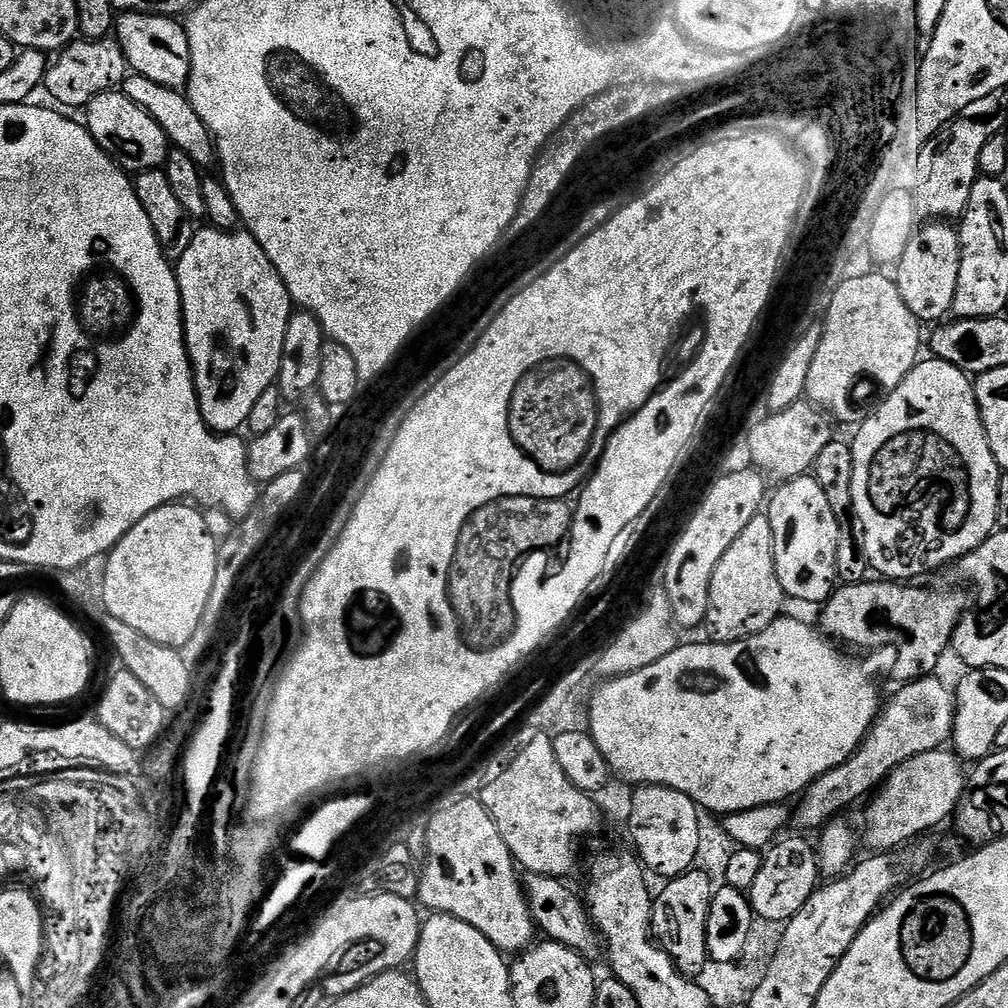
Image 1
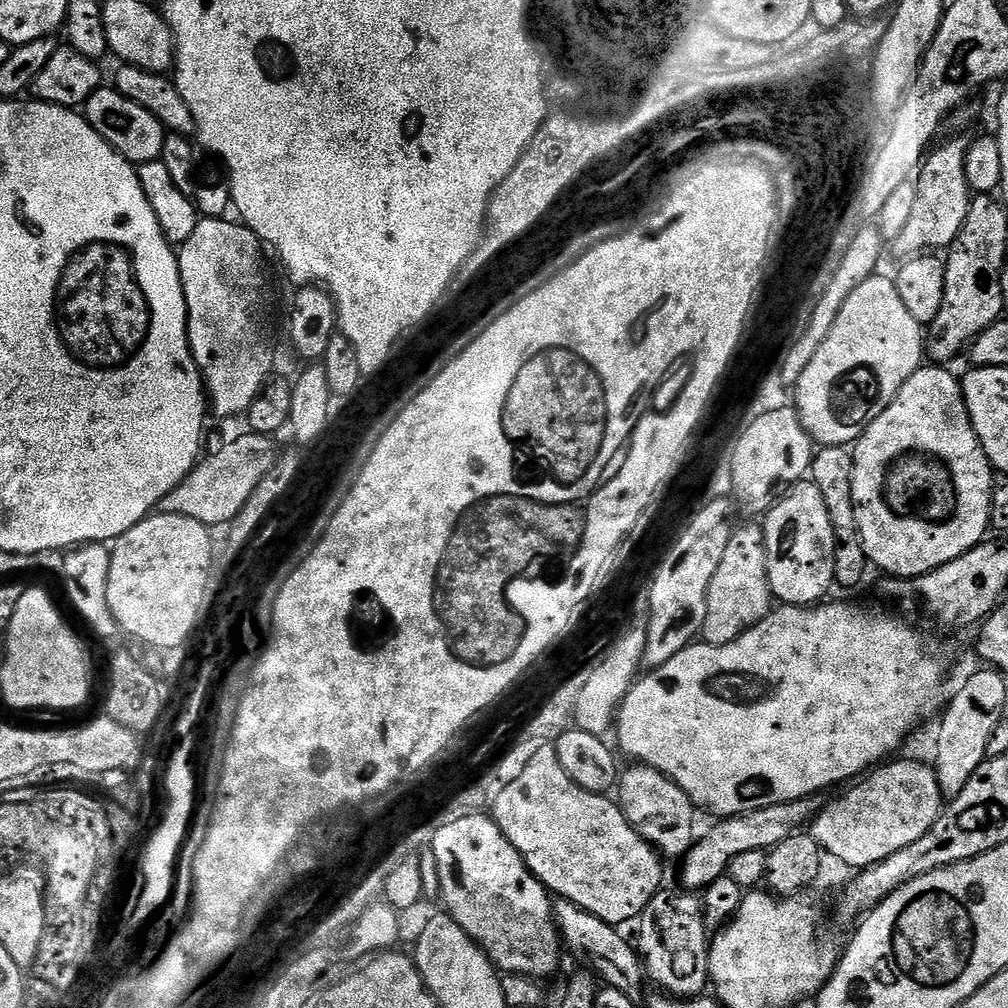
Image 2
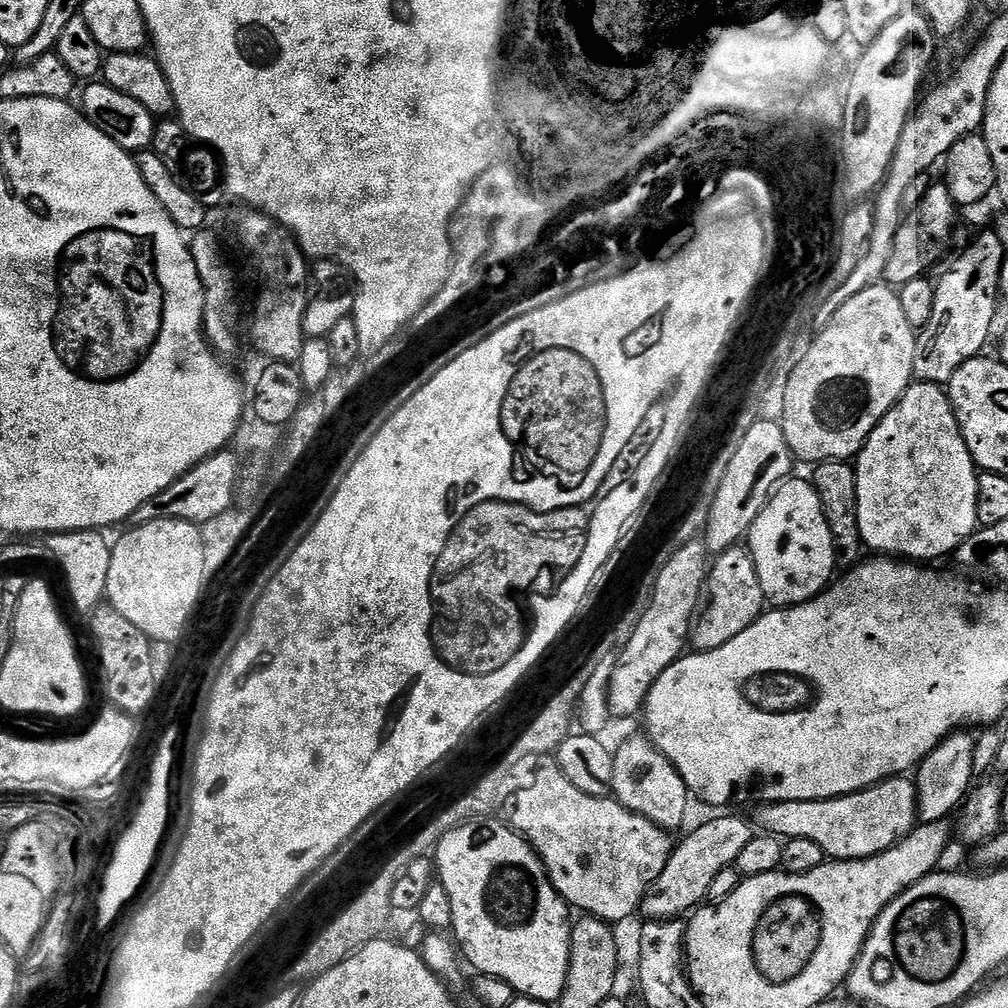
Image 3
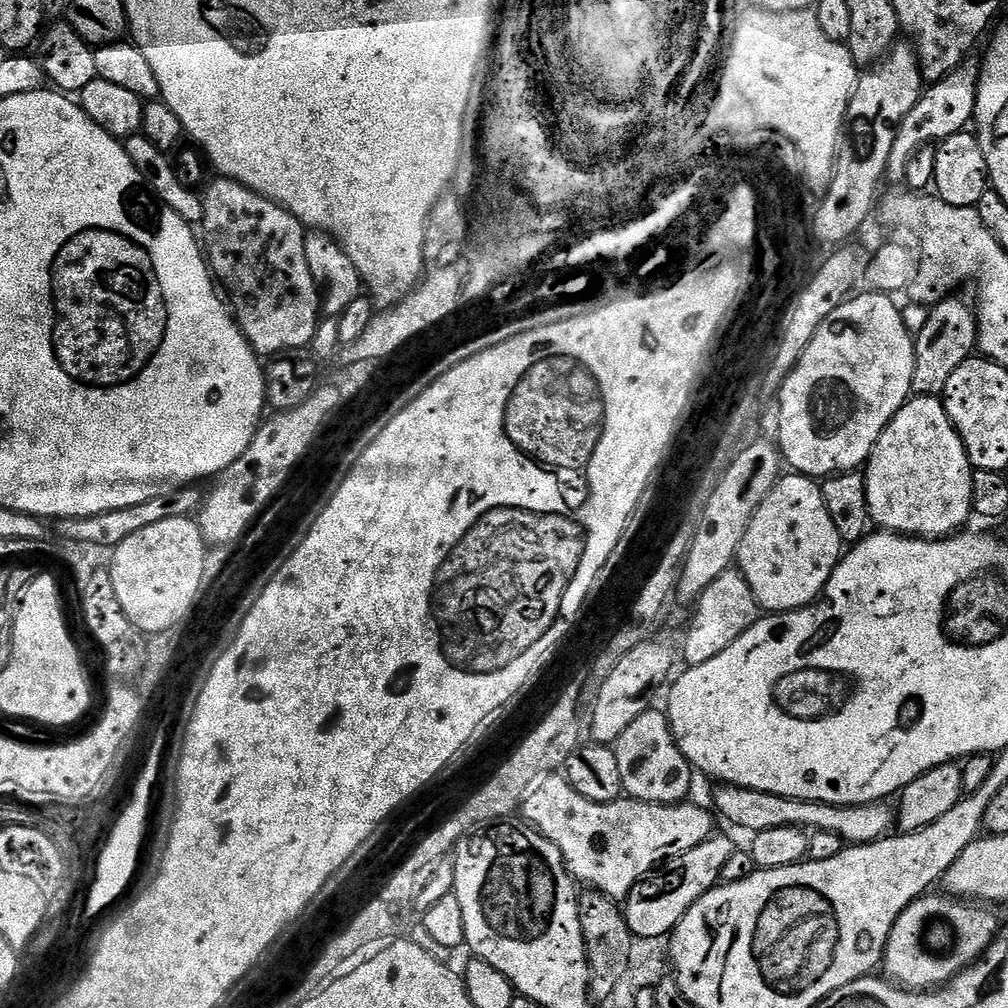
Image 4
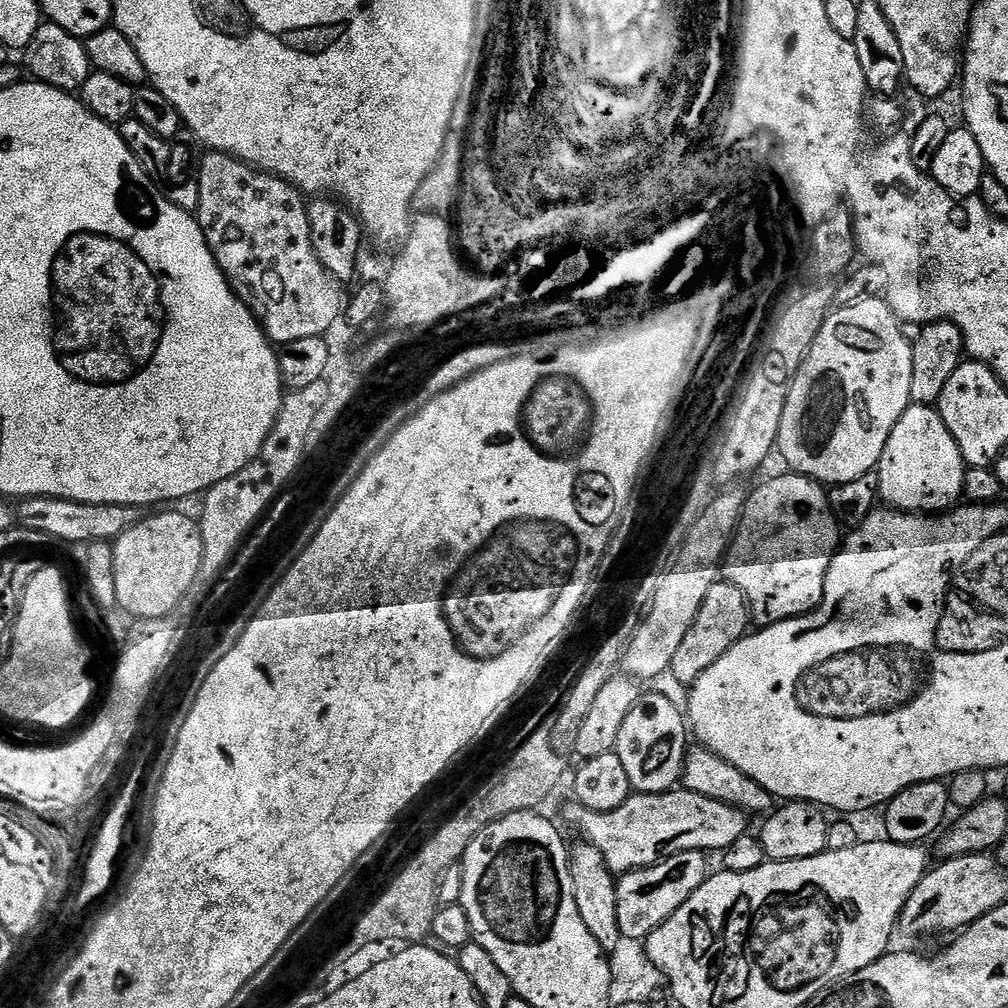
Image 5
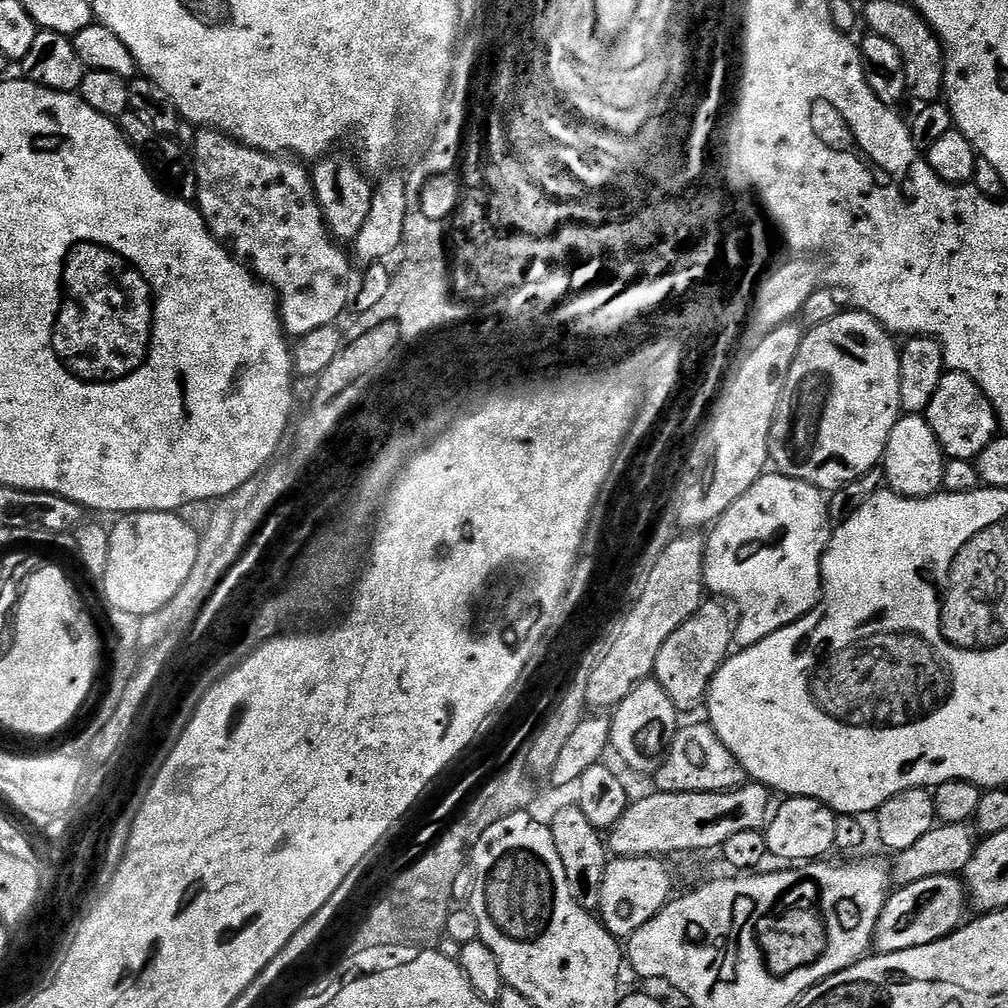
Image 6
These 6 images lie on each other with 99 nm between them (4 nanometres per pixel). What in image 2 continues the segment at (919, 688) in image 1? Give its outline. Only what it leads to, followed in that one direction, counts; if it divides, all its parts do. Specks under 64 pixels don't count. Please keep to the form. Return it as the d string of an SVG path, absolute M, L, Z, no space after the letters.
M823 795L804 796L794 802L771 804L759 808L757 812L746 812L743 816L729 816L716 822L716 825L692 845L688 855L683 857L684 884L688 890L703 890L713 884L719 876L725 875L734 858L738 854L746 854L750 850L771 850L777 848L786 838L797 835L803 826L811 825L826 803Z

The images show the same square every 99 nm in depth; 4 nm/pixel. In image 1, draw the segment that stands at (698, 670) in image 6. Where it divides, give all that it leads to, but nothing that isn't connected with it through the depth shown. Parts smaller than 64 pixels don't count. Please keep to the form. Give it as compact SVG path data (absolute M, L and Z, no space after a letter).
M759 514L734 539L714 570L706 628L712 631L711 639L715 643L733 644L766 630L766 626L779 620L785 611L784 603L782 582L778 582L774 570L774 530L770 530L767 515Z

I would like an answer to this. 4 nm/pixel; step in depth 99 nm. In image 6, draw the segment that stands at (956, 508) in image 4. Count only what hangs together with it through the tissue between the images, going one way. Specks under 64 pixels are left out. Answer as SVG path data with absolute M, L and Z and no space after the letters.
M904 414L896 421L884 447L882 467L887 487L900 496L934 496L944 486L946 457L934 430L920 414Z

